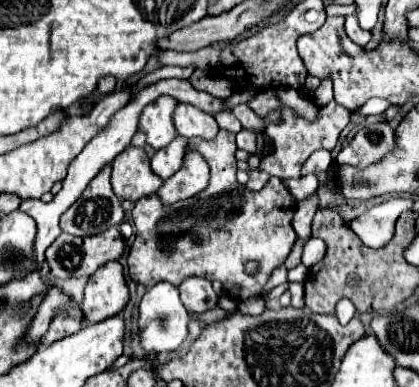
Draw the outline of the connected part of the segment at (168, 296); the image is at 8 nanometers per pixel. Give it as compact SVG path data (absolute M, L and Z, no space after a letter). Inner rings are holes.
M159 282L153 288L149 288L141 298L139 318L137 318L139 340L141 340L141 346L147 354L147 358L157 360L161 354L175 352L183 344L183 340L189 336L189 328L187 328L189 320L191 320L189 312L183 306L183 302L179 300L177 286L167 284L167 282Z

